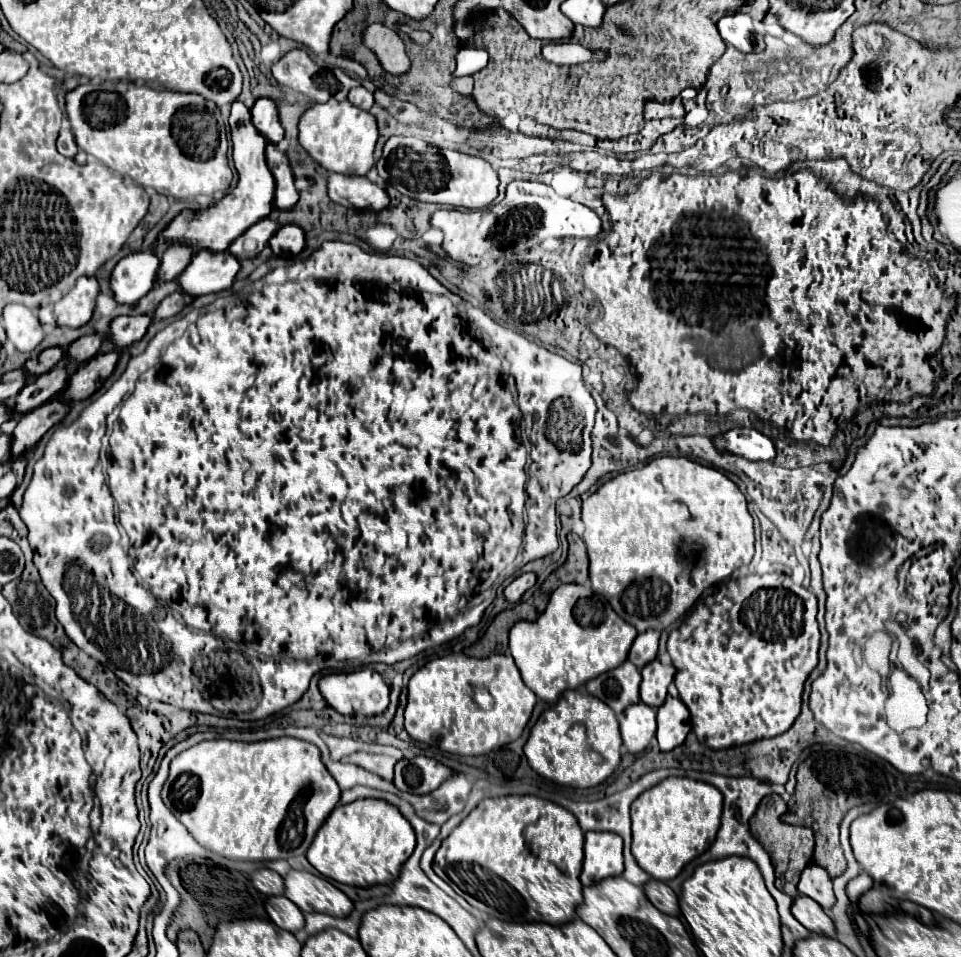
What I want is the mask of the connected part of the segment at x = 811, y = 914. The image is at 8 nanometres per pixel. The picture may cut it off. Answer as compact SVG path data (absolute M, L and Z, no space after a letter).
M799 895L793 901L791 911L809 931L819 933L819 935L827 935L827 937L835 937L835 925L831 921L831 917L823 911L823 907L817 901L813 901L805 895Z

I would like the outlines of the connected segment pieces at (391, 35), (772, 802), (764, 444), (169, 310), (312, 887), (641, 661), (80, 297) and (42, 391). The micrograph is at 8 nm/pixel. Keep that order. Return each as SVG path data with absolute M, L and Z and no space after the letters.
M371 23L363 29L363 43L377 55L381 67L389 75L403 75L409 71L409 57L405 53L405 43L397 31L381 25Z
M767 795L759 809L755 811L753 819L751 819L751 835L763 843L765 851L771 855L771 863L775 867L775 877L777 877L777 887L787 893L789 897L797 897L797 883L799 883L799 875L801 871L811 863L813 859L813 831L809 831L807 827L801 825L789 825L779 821L779 815L783 813L783 803L779 799L779 795Z
M737 427L713 437L713 445L719 451L729 451L751 461L771 461L775 457L775 447L769 437L755 429Z
M175 291L175 293L167 295L167 297L157 305L157 309L153 311L153 319L167 319L167 317L173 317L173 315L177 315L185 305L189 305L191 301L193 301L193 297L183 295L181 291Z
M289 871L285 877L285 897L289 897L303 913L319 911L333 917L347 917L353 901L331 885L325 877L307 871Z
M645 631L639 633L637 639L631 645L629 651L629 661L637 667L643 669L649 661L657 657L657 645L659 645L659 633L657 631Z
M95 277L77 279L77 283L73 285L73 291L69 291L69 295L63 295L57 303L39 309L40 323L67 325L67 327L85 325L93 315L97 293L99 293L99 283Z
M55 367L49 373L33 377L23 387L23 391L19 391L17 397L13 399L13 407L17 407L17 415L25 415L33 411L37 405L51 401L61 389L65 389L67 379L69 379L69 367L67 369Z

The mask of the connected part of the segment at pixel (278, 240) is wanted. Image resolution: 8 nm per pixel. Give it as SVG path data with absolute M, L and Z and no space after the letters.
M283 225L277 229L277 235L269 239L269 247L277 257L293 257L305 247L305 237L301 227L297 225Z

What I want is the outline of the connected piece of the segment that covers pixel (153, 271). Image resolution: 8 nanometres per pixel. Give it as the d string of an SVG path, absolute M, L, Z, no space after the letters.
M153 251L131 253L123 257L111 271L109 285L113 297L121 305L137 303L155 285L159 257Z

